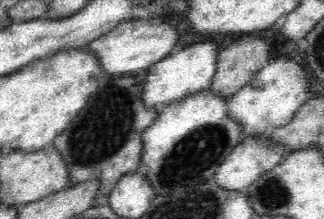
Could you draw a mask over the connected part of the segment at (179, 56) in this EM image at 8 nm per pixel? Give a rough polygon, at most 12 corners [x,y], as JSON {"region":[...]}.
{"region":[[193,43],[148,69],[143,100],[157,109],[209,89],[218,45]]}

